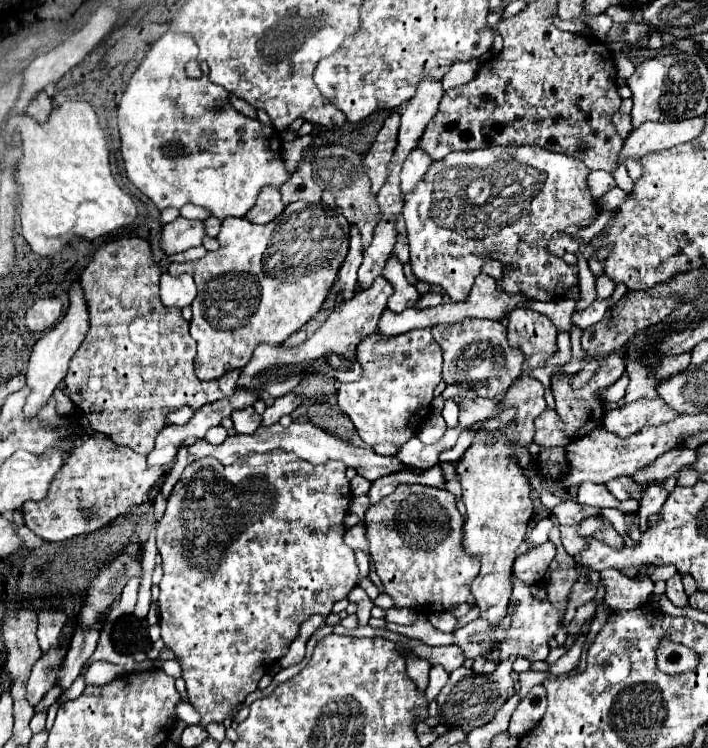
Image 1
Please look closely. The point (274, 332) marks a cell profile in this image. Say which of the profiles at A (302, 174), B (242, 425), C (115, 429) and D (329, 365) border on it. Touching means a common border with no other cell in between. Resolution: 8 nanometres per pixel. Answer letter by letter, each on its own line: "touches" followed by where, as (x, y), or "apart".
A: touches (304, 202)
B: apart
C: touches (195, 354)
D: touches (256, 348)

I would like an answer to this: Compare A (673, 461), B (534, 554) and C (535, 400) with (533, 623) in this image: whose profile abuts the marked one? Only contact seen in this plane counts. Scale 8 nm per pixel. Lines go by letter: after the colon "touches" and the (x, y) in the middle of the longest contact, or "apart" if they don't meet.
A: apart
B: touches (522, 581)
C: touches (510, 596)

